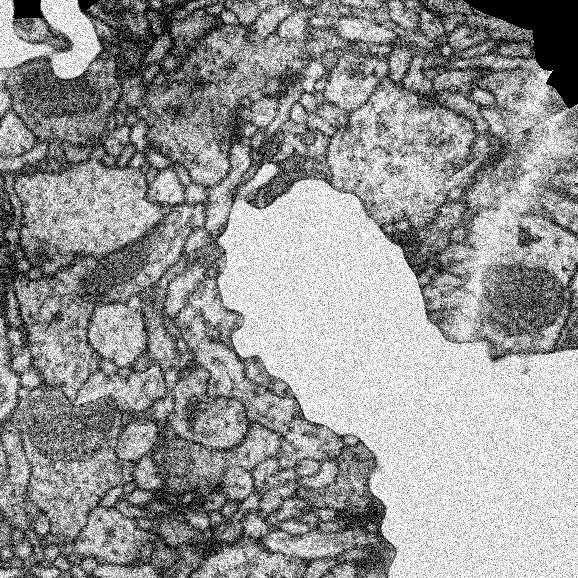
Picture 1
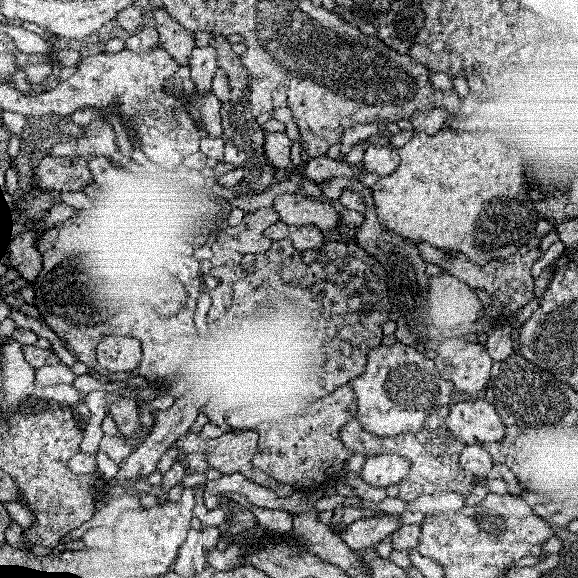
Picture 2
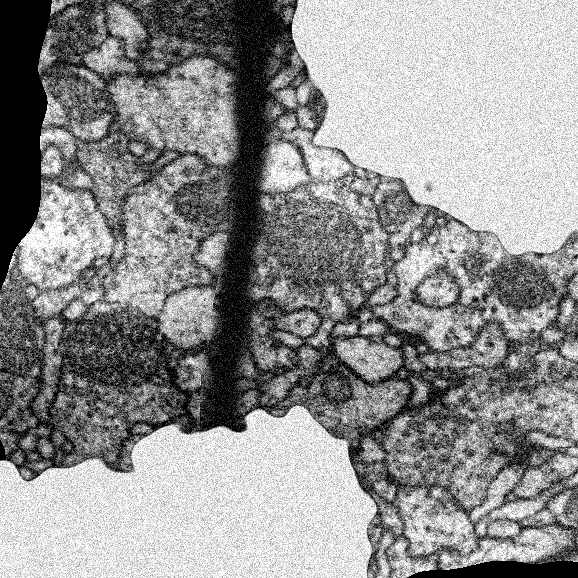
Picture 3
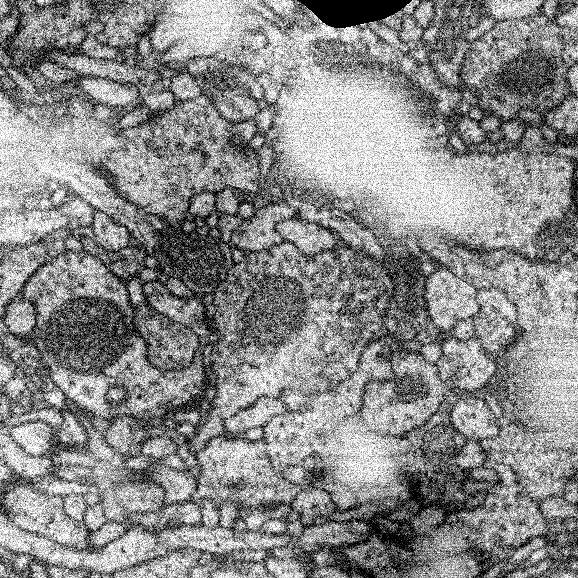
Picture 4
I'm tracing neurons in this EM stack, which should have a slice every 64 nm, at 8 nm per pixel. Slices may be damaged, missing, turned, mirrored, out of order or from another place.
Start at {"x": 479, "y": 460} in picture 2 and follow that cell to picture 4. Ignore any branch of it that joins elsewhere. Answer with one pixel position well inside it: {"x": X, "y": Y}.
{"x": 470, "y": 457}

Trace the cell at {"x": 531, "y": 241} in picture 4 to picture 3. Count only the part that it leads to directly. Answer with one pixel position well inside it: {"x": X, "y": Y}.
{"x": 199, "y": 110}

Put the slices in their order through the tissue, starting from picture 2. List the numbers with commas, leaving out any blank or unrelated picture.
2, 4, 1, 3

